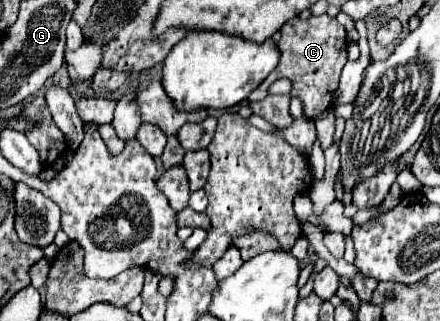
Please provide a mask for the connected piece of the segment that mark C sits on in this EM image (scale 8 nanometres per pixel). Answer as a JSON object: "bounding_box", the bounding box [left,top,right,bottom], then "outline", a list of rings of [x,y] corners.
{"bounding_box":[249,17,347,119],"outline":[[[293,17],[281,27],[281,41],[277,43],[281,51],[279,65],[269,73],[269,77],[249,95],[249,101],[263,99],[269,91],[269,85],[281,77],[291,79],[297,97],[303,101],[305,117],[315,119],[335,103],[335,93],[339,87],[339,75],[347,63],[347,35],[345,27],[339,25],[333,17],[309,17],[307,21]]]}

